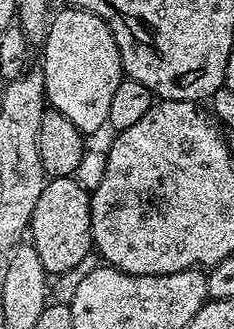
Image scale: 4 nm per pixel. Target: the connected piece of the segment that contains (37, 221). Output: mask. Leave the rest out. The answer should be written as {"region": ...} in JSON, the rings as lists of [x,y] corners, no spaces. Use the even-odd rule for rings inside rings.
{"region":[[[73,176],[49,178],[35,203],[27,234],[35,252],[39,252],[39,260],[43,260],[46,275],[71,273],[93,250],[90,191],[83,189]]]}

